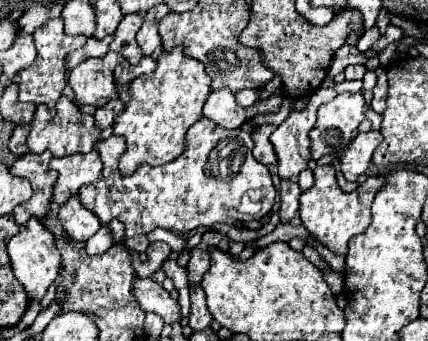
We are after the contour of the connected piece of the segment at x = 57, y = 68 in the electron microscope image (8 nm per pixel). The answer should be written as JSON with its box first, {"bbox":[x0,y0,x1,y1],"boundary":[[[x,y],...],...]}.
{"bbox":[19,18,85,112],"boundary":[[[51,18],[47,20],[43,26],[39,26],[33,32],[35,38],[35,46],[37,46],[37,58],[35,62],[21,70],[19,76],[19,100],[21,102],[31,102],[31,104],[45,104],[51,112],[55,112],[55,102],[59,100],[59,96],[63,94],[65,88],[65,56],[71,50],[77,50],[85,44],[85,36],[67,36],[63,32],[63,18]]]}

